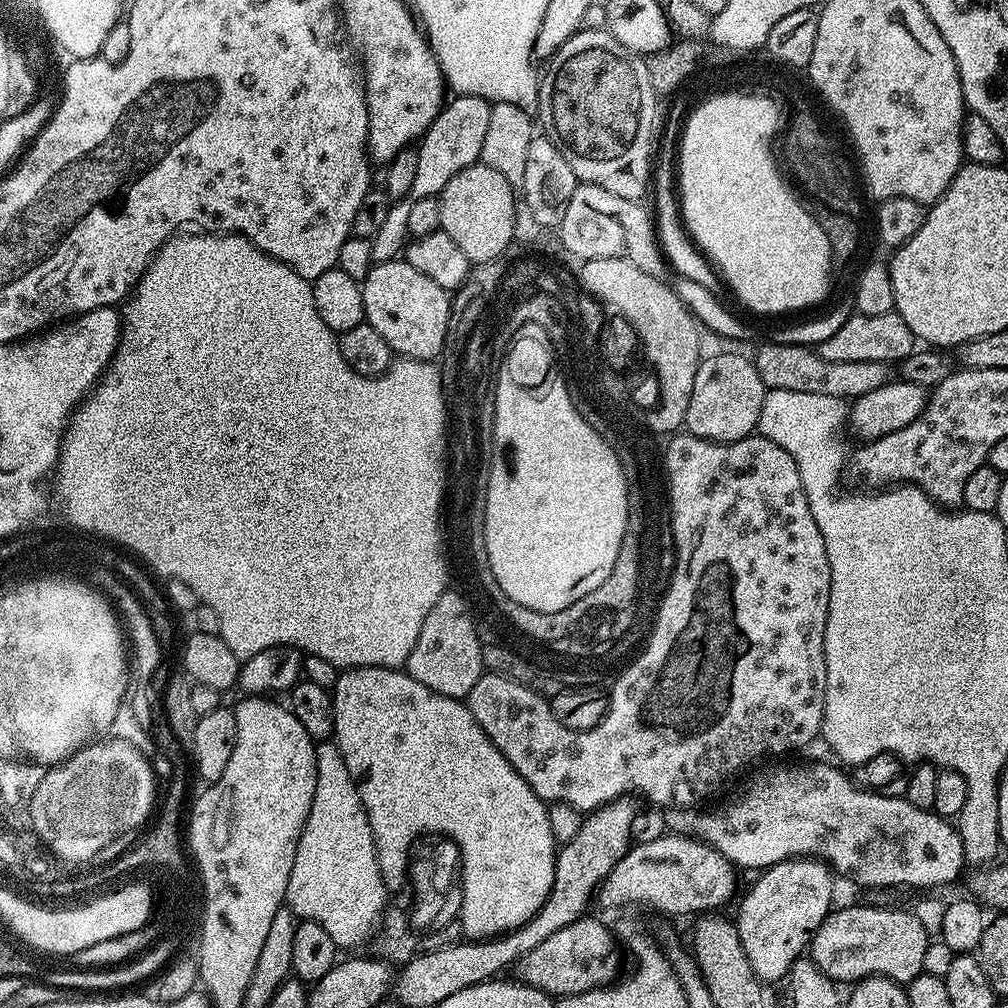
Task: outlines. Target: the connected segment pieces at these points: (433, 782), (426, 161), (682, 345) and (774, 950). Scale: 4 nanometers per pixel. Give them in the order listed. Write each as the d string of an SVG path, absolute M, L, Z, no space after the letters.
M350 668L341 671L336 677L336 684L330 691L334 702L334 743L340 747L342 758L346 758L346 770L350 770L350 774L358 786L358 794L362 798L374 834L380 873L384 876L385 884L395 885L396 859L406 855L407 852L409 855L410 849L420 839L424 828L440 828L440 832L452 832L452 836L457 836L465 848L464 865L469 871L470 879L466 885L464 897L464 916L458 921L463 929L463 935L468 938L496 938L501 934L521 928L548 901L556 873L558 845L554 834L550 834L548 804L541 800L538 794L534 794L534 790L530 790L530 786L524 781L522 774L518 774L518 770L514 770L514 766L510 766L510 762L504 757L502 750L498 750L498 746L494 746L494 742L490 742L486 730L482 730L482 726L478 726L467 703L454 696L438 694L434 690L430 690L430 686L422 686L422 682L409 676L407 671L395 668Z
M457 95L445 105L417 145L418 165L410 193L403 198L395 199L389 205L385 221L371 239L371 254L375 263L397 259L403 253L410 234L408 226L414 202L422 197L437 197L454 174L480 160L491 114L491 103L480 97Z
M594 258L583 261L579 267L578 281L581 288L600 304L610 302L615 310L623 310L640 328L648 352L660 371L660 380L663 381L664 402L652 416L652 425L655 425L658 434L675 433L686 418L686 406L690 406L690 390L694 390L694 374L698 374L702 359L701 325L684 304L681 293L663 284L665 281L661 277L646 274L646 270L638 270L634 262L626 262L622 258Z
M799 858L780 861L757 876L752 889L740 900L734 923L757 978L762 982L783 981L792 963L805 955L817 926L833 911L834 872L823 860Z

